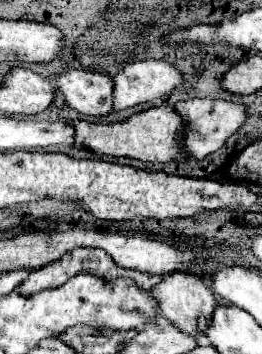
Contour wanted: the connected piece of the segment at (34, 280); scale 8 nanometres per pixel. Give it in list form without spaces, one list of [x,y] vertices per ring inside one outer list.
[[[72,249],[70,253],[62,255],[58,261],[52,261],[52,263],[48,263],[48,265],[44,265],[42,269],[32,271],[32,273],[26,277],[26,281],[20,285],[20,293],[22,293],[22,295],[34,295],[34,293],[40,293],[42,289],[56,289],[56,287],[64,285],[68,279],[72,279],[74,275],[82,273],[82,271],[96,273],[96,275],[100,275],[100,277],[106,279],[106,281],[112,281],[112,279],[116,279],[116,277],[130,277],[130,279],[134,279],[136,285],[138,285],[140,289],[144,289],[144,291],[152,289],[152,285],[158,285],[158,281],[160,281],[158,275],[148,275],[148,273],[142,273],[142,271],[118,267],[118,265],[114,263],[114,259],[110,259],[102,249]]]

